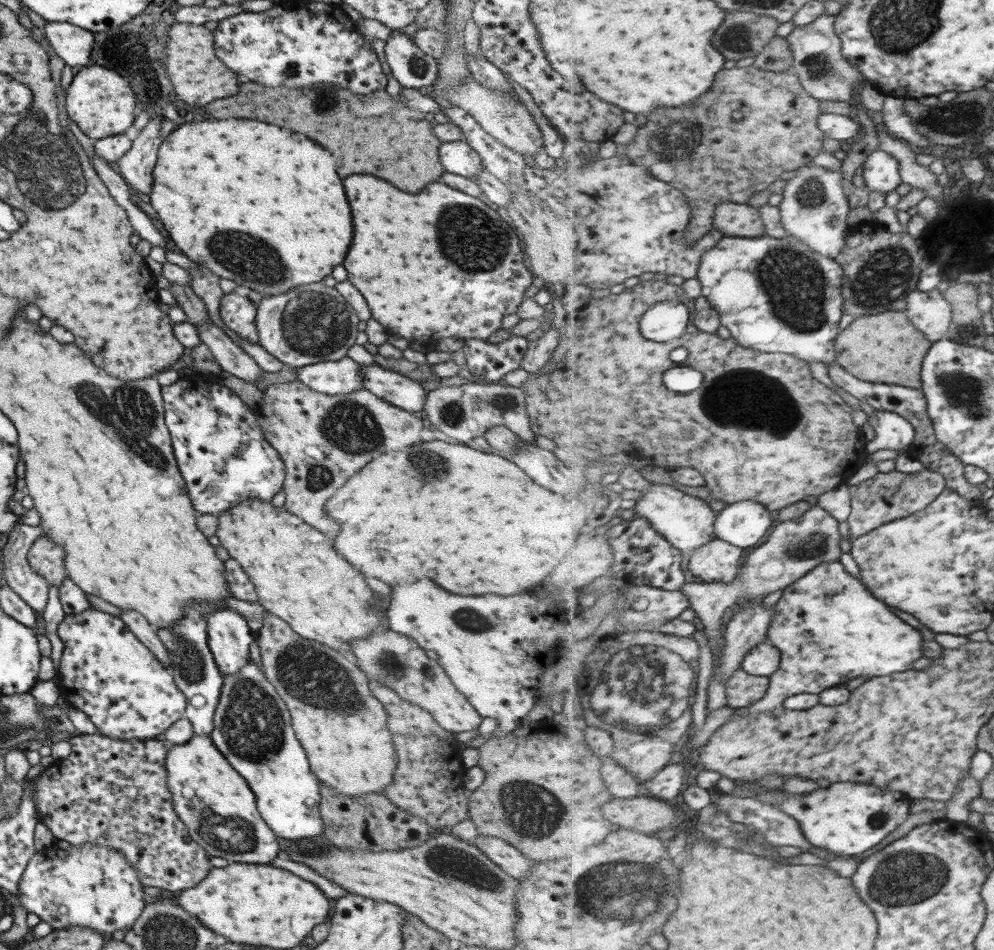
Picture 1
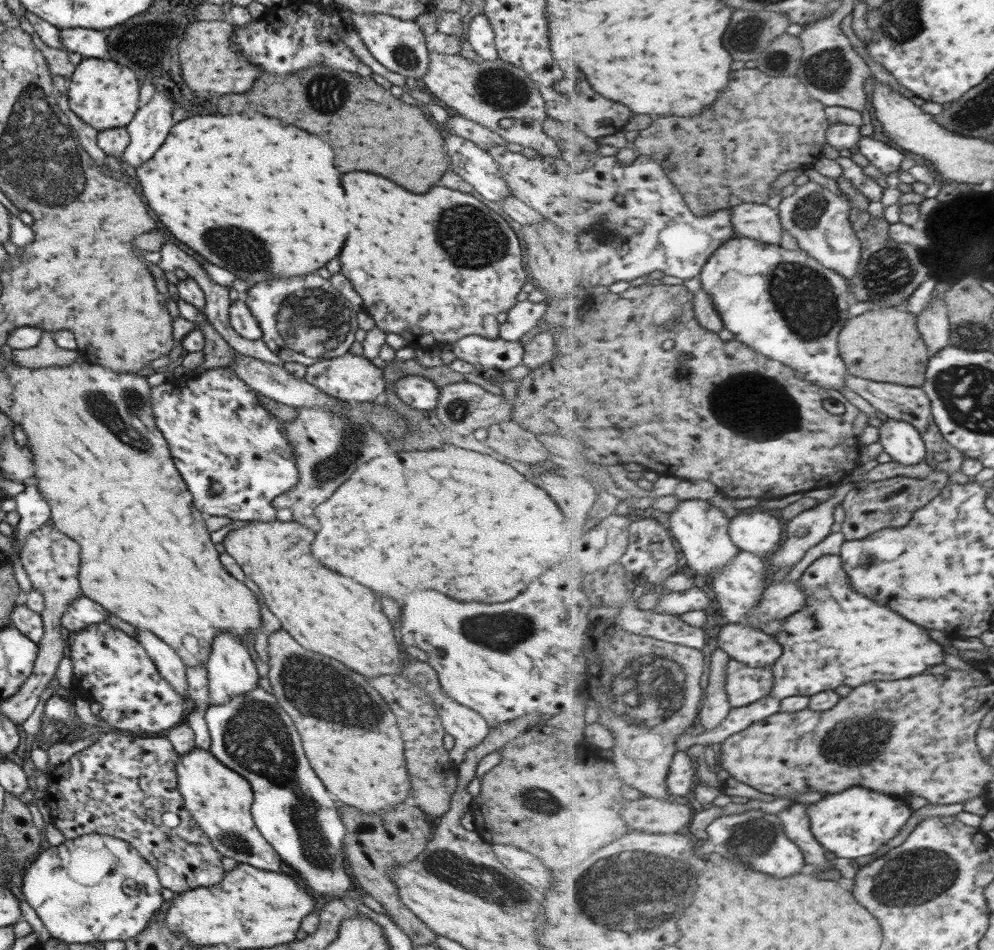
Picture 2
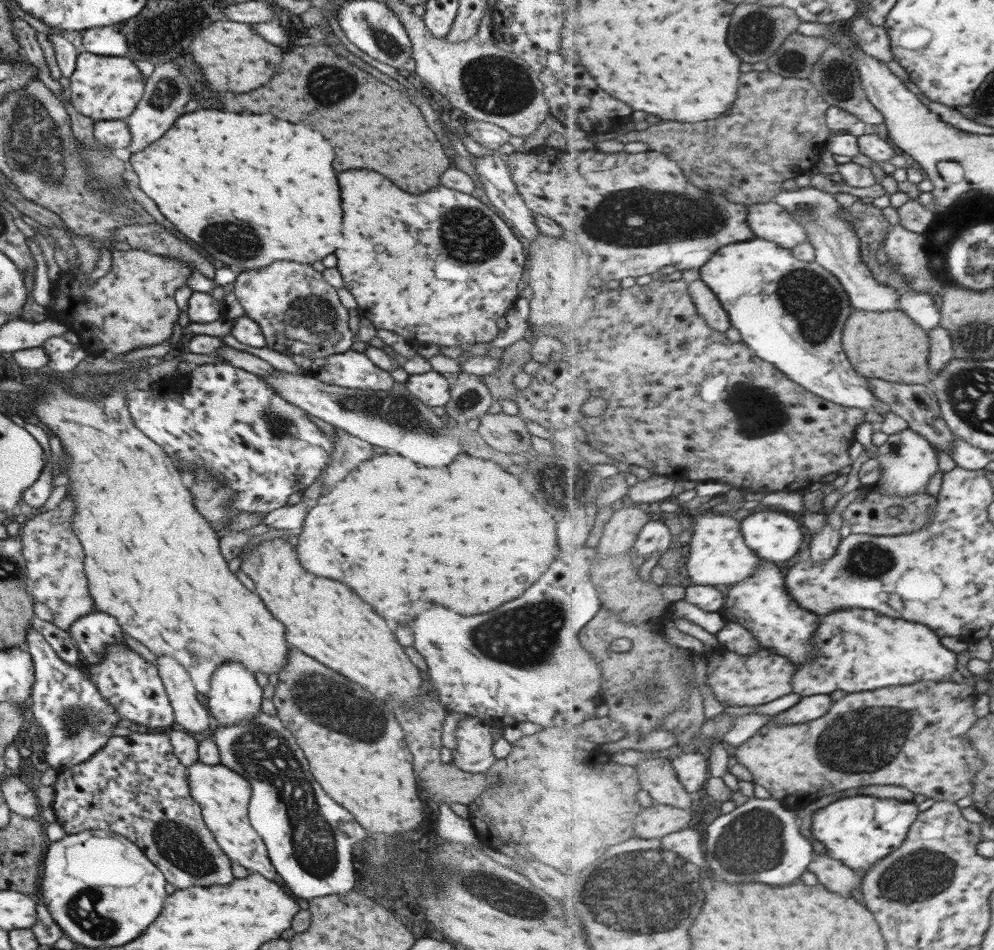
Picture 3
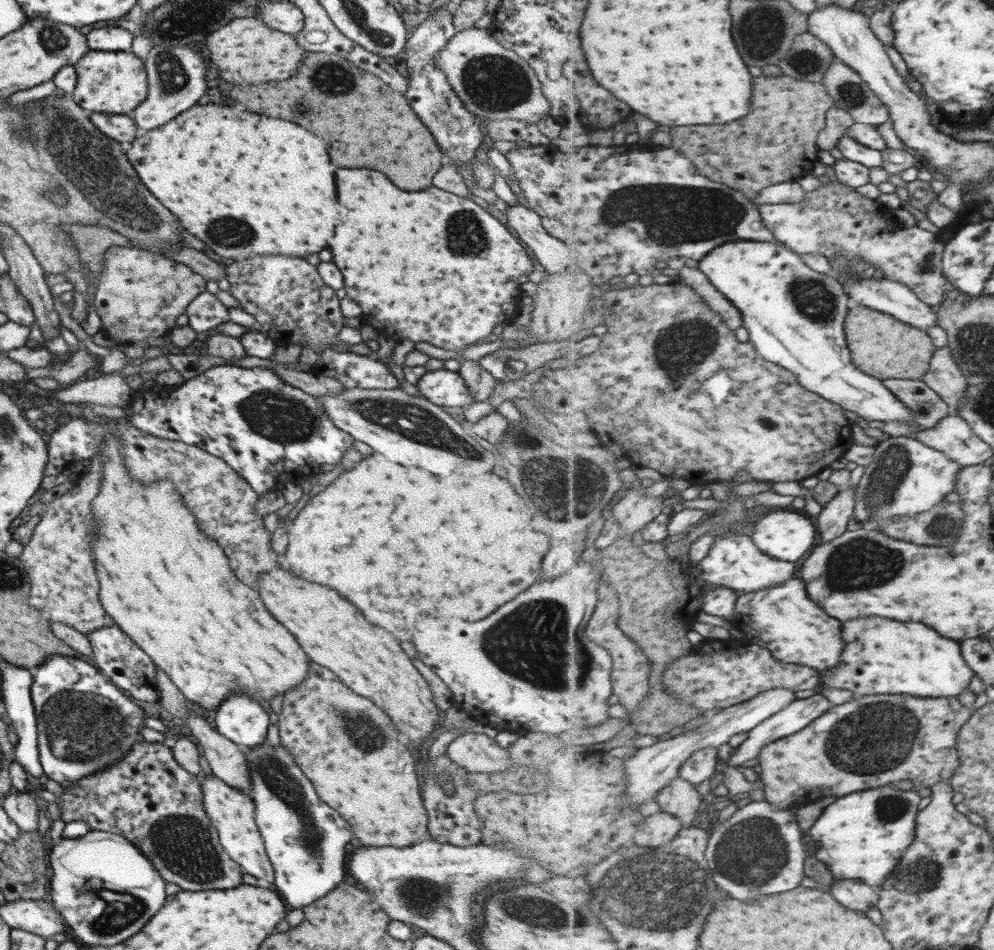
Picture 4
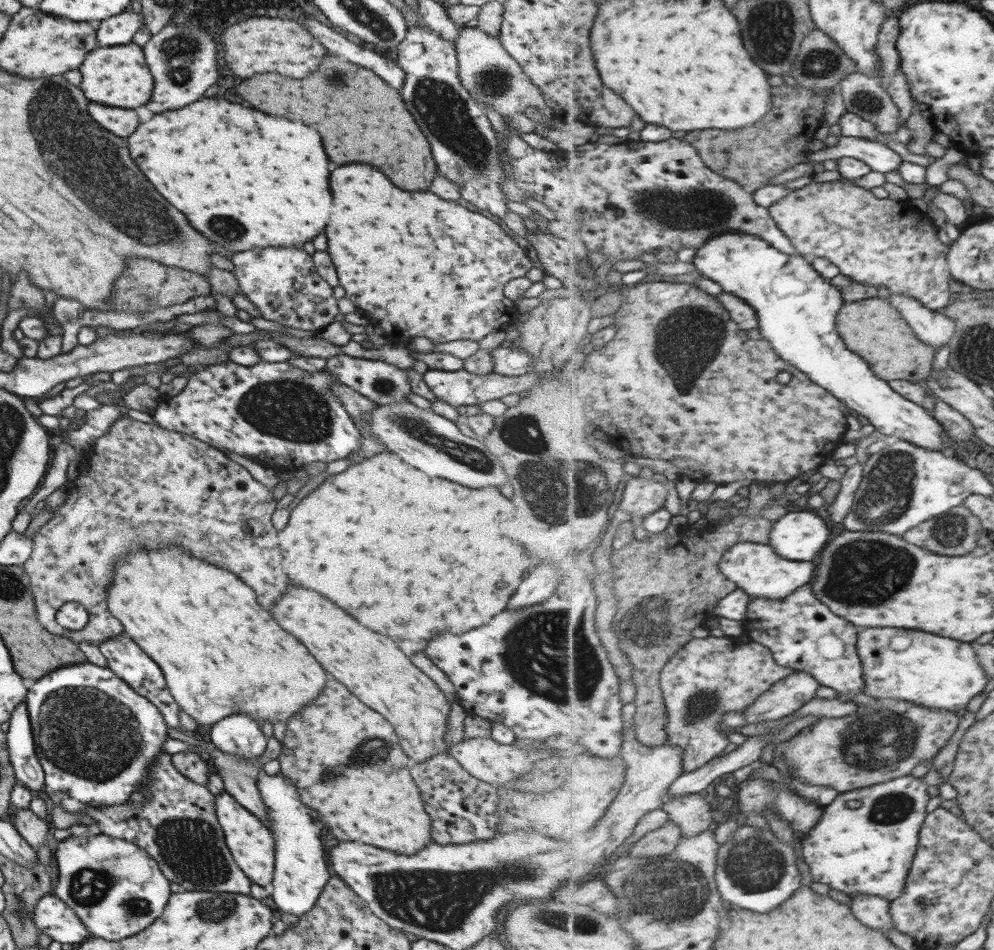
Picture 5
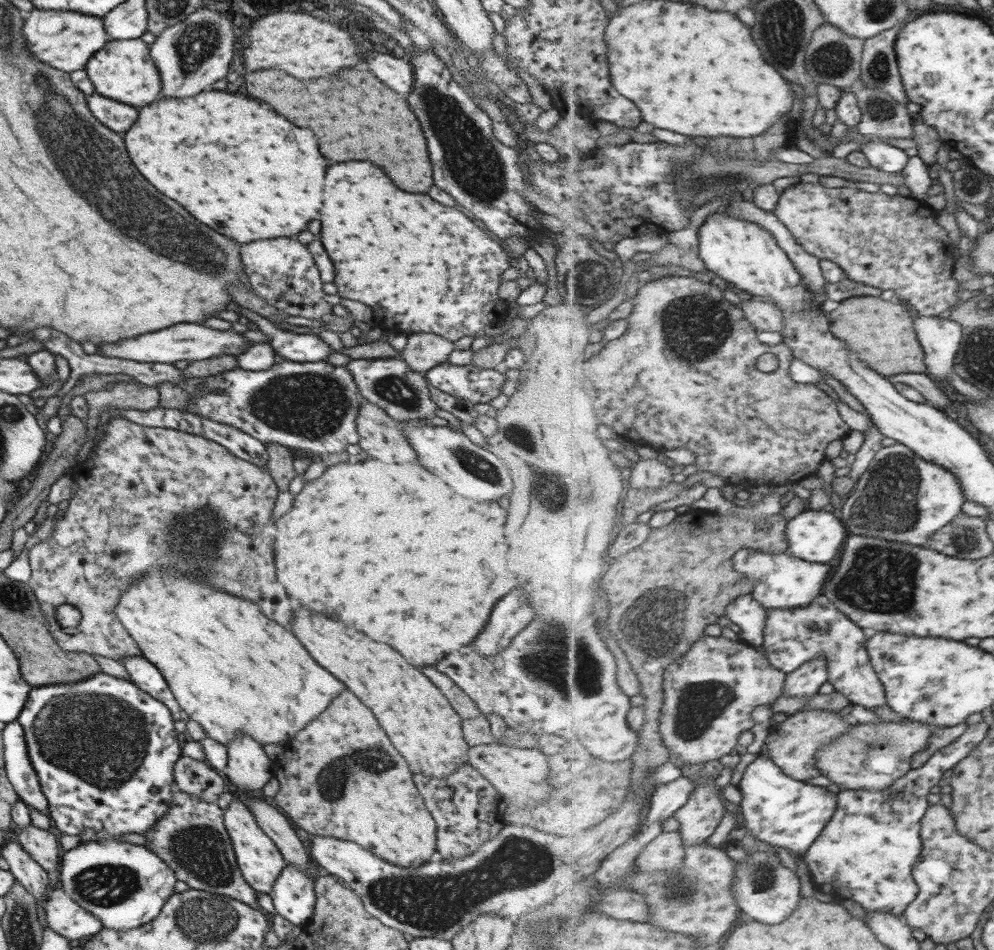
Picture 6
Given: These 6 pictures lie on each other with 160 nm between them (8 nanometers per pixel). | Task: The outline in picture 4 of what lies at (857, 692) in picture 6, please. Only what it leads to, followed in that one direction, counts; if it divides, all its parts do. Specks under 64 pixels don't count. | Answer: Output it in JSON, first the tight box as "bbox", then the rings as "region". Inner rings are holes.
{"bbox":[734,577,846,672],"region":[[[793,577],[769,589],[741,593],[737,602],[734,628],[745,634],[749,643],[767,647],[776,659],[787,664],[816,668],[819,672],[833,672],[842,664],[846,641],[842,621],[819,606],[808,594],[807,585]]]}

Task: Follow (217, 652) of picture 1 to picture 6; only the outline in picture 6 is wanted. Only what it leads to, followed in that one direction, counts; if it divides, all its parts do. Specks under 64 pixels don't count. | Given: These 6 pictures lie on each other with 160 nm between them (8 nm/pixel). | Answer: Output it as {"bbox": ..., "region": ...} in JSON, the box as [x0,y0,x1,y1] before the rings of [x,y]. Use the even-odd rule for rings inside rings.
{"bbox":[224,734,273,798],"region":[[[239,734],[231,740],[231,744],[226,746],[227,762],[224,773],[232,782],[233,787],[237,788],[237,795],[241,798],[246,796],[260,796],[261,788],[273,776],[272,762],[264,754],[262,746],[247,734]]]}

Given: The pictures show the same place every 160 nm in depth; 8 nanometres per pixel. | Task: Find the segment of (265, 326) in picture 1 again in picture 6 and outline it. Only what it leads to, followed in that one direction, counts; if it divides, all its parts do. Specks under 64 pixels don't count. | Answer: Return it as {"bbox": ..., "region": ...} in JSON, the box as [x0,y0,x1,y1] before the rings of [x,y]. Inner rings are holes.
{"bbox":[239,238,332,320],"region":[[[289,238],[249,242],[239,248],[239,259],[252,292],[279,313],[311,320],[330,316],[332,306],[323,301],[319,272],[303,244]]]}

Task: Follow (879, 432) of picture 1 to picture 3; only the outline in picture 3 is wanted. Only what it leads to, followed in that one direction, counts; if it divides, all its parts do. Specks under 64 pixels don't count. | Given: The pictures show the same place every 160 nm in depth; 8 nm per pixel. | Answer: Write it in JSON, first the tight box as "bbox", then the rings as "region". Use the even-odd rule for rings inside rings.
{"bbox":[873,428,939,497],"region":[[[911,428],[889,435],[888,439],[878,447],[876,455],[882,475],[873,486],[879,489],[880,493],[892,497],[911,497],[917,493],[924,493],[933,474],[939,472],[936,449],[923,435]]]}

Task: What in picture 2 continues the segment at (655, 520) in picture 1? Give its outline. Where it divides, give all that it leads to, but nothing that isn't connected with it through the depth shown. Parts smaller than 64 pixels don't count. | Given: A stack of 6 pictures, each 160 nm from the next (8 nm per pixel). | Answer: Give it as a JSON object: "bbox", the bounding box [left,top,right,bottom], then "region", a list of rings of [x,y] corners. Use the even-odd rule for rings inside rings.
{"bbox":[668,499,743,576],"region":[[[701,499],[684,500],[669,513],[668,522],[672,536],[680,544],[680,550],[686,557],[687,565],[703,575],[712,576],[725,565],[734,561],[743,552],[731,539],[730,520],[723,510],[713,506],[713,502]]]}

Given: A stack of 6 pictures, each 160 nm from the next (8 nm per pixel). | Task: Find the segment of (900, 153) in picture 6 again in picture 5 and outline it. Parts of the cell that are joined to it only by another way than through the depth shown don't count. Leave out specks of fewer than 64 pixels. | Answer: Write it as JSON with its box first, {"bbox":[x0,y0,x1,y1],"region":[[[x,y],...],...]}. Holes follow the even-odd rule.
{"bbox":[807,136,902,172],"region":[[[840,136],[837,144],[821,150],[809,152],[807,158],[812,163],[824,160],[839,160],[843,157],[853,157],[871,166],[873,171],[891,172],[902,164],[901,156],[889,146],[877,141],[863,138]]]}

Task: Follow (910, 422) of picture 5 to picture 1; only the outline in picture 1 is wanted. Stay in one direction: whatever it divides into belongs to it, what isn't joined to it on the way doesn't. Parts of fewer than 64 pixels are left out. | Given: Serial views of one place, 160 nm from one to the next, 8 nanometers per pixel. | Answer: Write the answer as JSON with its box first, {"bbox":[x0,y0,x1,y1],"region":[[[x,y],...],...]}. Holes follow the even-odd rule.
{"bbox":[698,234,845,366],"region":[[[767,234],[755,238],[726,235],[713,250],[703,254],[701,268],[698,270],[698,280],[702,285],[702,296],[705,296],[719,312],[722,326],[729,330],[731,336],[735,337],[741,346],[763,351],[764,353],[795,355],[808,363],[822,362],[826,366],[829,366],[831,363],[837,363],[838,352],[835,352],[835,338],[839,334],[839,322],[843,320],[843,294],[841,294],[841,286],[845,285],[845,271],[843,271],[843,267],[836,260],[831,260],[823,256],[823,254],[811,250],[811,248],[806,246],[805,241],[801,241],[793,235],[787,238],[775,238]]]}

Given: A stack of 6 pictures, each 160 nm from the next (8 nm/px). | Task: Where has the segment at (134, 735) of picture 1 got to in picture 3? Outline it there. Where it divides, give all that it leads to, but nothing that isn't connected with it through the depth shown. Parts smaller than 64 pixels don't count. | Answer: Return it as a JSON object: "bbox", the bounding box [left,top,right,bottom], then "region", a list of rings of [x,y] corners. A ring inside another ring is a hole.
{"bbox":[87,643,175,731],"region":[[[121,643],[109,645],[98,663],[88,663],[87,670],[89,670],[88,678],[95,685],[97,692],[109,706],[113,707],[114,713],[120,720],[131,720],[133,725],[157,729],[157,731],[160,728],[169,730],[175,724],[172,708],[156,671],[156,666],[140,657],[127,645],[122,645]]]}

